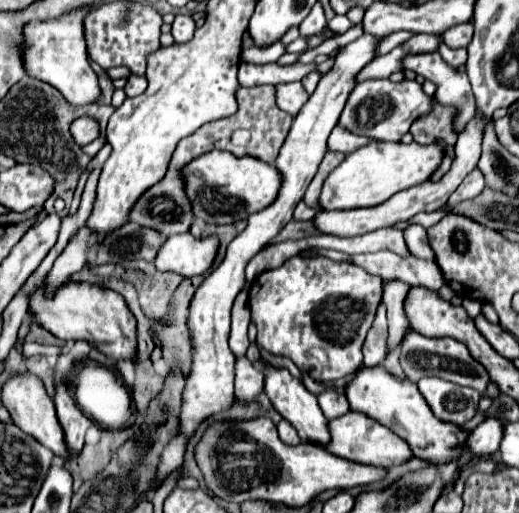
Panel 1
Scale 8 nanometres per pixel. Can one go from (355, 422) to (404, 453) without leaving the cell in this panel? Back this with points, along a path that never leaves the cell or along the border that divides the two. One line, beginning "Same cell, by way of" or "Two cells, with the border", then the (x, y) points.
Same cell, by way of (375, 449)

